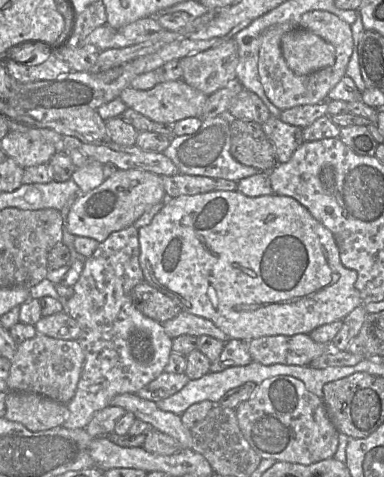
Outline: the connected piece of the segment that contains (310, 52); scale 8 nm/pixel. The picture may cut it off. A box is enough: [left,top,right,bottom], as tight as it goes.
[281,28,335,75]

